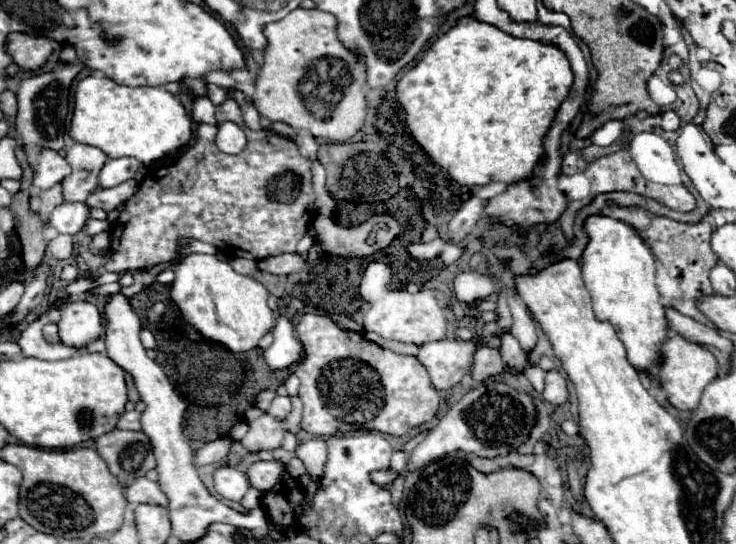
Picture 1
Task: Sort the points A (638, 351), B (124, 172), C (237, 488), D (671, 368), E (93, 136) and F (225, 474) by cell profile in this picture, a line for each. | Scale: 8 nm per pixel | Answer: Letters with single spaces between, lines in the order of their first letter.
A
B
C F
D
E

